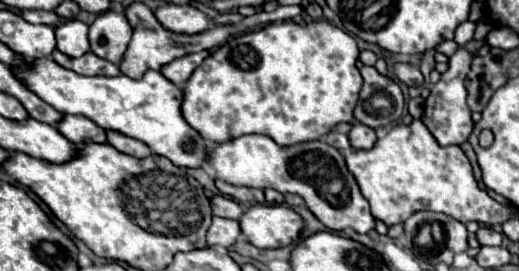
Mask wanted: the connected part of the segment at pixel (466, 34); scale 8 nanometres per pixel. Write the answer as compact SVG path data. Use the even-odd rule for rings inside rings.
M465 21L465 23L461 23L459 27L457 27L457 31L455 31L455 43L461 47L461 45L465 45L465 43L469 43L471 39L473 39L473 33L475 33L475 23L473 21Z

